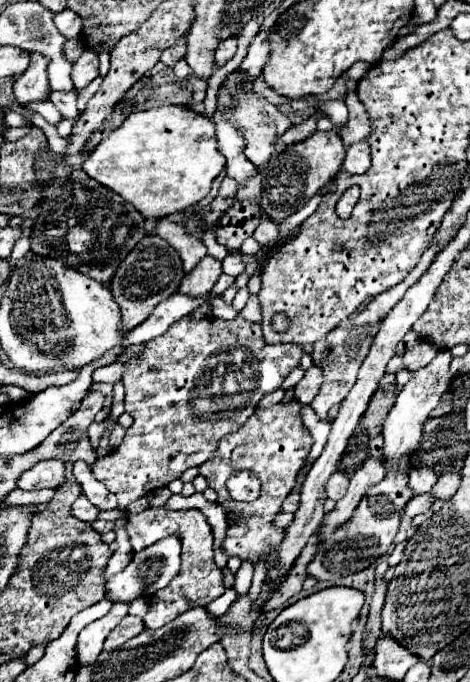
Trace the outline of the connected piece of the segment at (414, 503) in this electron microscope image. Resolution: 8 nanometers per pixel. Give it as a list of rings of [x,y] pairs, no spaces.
[[[421,494],[421,496],[415,496],[415,498],[411,498],[411,500],[407,502],[403,514],[407,514],[409,518],[413,518],[413,516],[417,516],[417,514],[427,512],[427,510],[433,506],[433,502],[435,502],[433,494]]]

